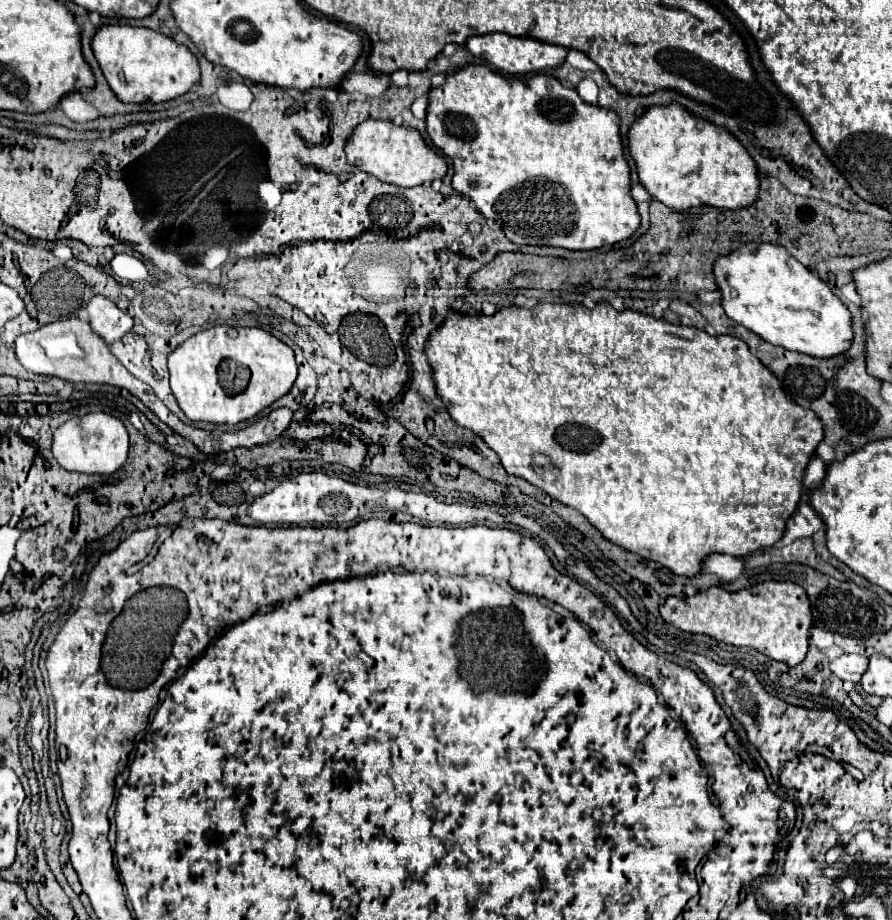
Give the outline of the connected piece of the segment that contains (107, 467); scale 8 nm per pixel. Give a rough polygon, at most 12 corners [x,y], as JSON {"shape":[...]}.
{"shape":[[106,412],[68,420],[52,452],[72,472],[114,474],[128,432]]}

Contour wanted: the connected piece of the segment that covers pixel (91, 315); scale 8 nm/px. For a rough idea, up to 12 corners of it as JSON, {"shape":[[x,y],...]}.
{"shape":[[108,298],[86,304],[92,332],[106,344],[134,326]]}

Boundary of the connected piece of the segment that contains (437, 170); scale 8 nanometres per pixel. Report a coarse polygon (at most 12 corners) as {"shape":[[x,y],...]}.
{"shape":[[358,124],[350,164],[402,188],[448,170],[418,130]]}

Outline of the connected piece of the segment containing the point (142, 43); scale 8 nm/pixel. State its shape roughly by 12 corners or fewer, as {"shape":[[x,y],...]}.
{"shape":[[102,26],[92,50],[122,102],[200,82],[196,56],[150,28]]}

